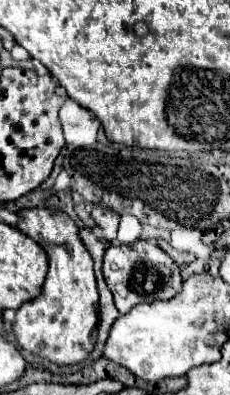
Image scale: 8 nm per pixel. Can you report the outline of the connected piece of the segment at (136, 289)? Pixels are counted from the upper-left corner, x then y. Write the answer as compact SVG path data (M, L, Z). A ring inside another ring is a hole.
M138 241L134 245L108 245L106 253L104 253L104 279L108 289L114 295L114 305L120 313L132 311L138 303L154 303L158 299L170 299L174 295L178 295L178 289L182 289L182 275L180 275L180 267L178 263L166 255L158 245L148 243L148 241Z

